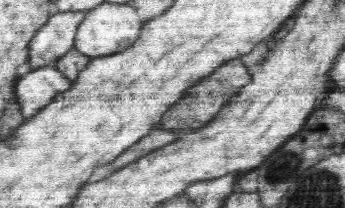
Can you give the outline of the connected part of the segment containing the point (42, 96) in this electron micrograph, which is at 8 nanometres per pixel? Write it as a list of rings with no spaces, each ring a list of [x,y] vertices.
[[[54,65],[36,68],[26,73],[16,83],[16,97],[22,107],[22,115],[30,119],[55,100],[60,92],[67,92],[73,82],[67,79]]]

